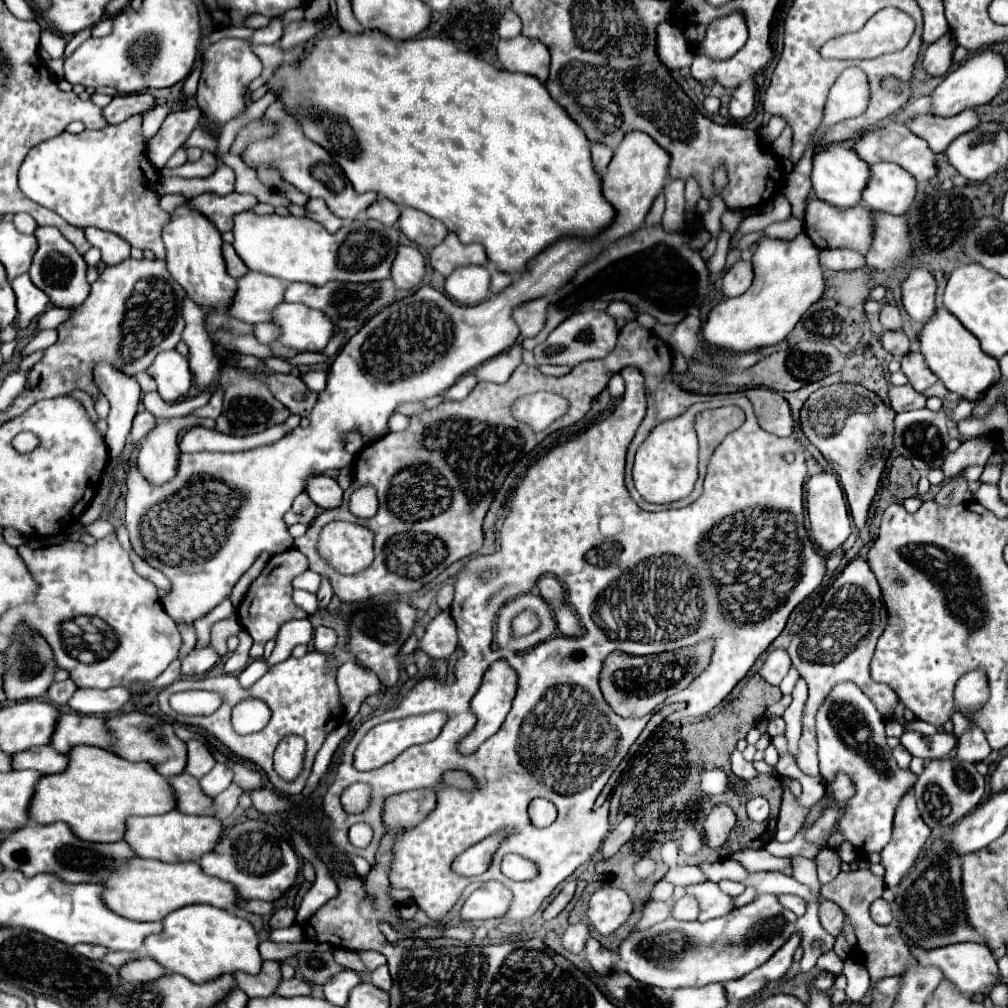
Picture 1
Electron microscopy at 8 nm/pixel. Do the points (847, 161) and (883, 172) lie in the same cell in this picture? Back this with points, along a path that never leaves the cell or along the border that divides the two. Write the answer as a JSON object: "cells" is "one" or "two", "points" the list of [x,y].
{"cells":"two","points":[[862,204],[863,192],[865,191],[865,188],[867,187],[869,180],[871,179],[870,165]]}

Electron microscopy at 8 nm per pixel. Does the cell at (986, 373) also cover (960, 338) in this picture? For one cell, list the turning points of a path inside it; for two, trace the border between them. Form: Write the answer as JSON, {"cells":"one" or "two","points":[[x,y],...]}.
{"cells":"one","points":[[987,372]]}

